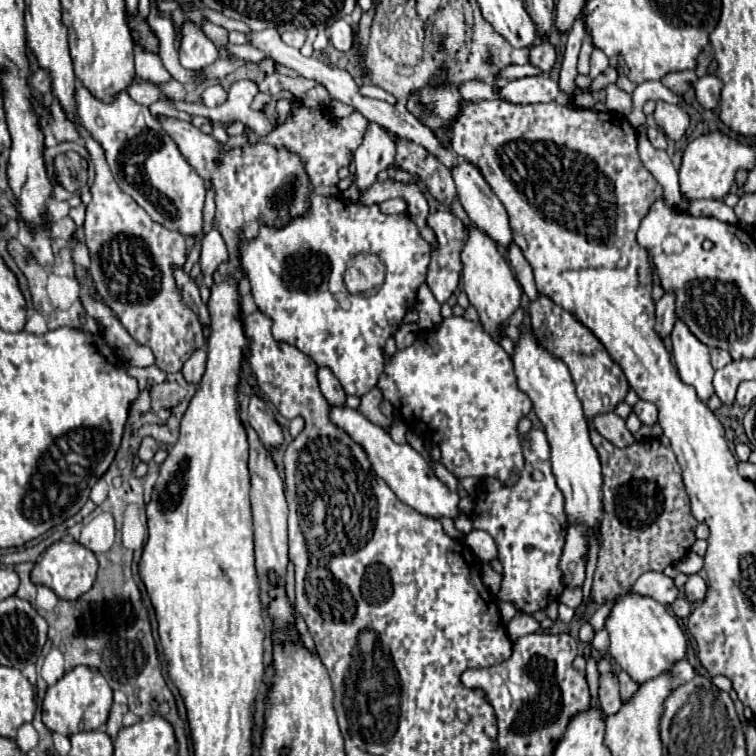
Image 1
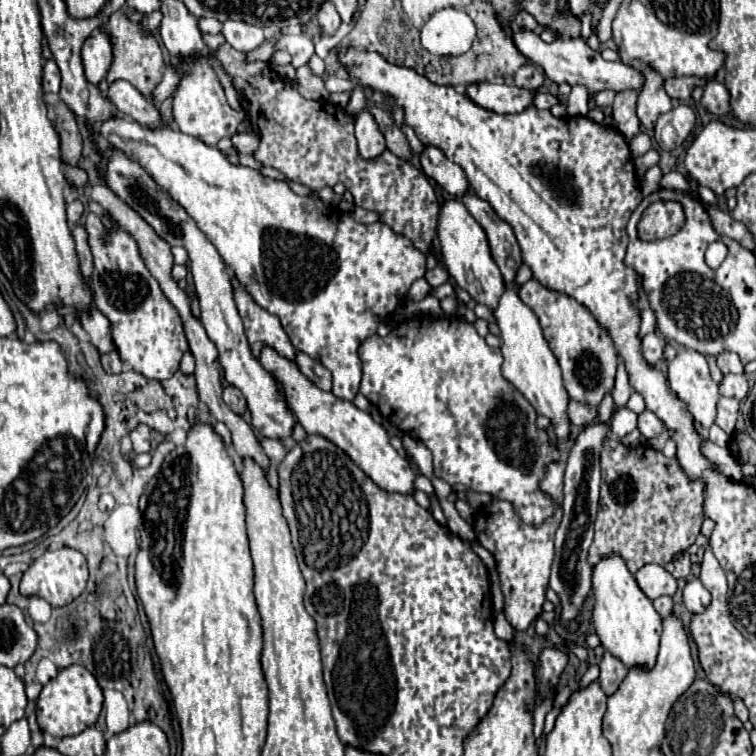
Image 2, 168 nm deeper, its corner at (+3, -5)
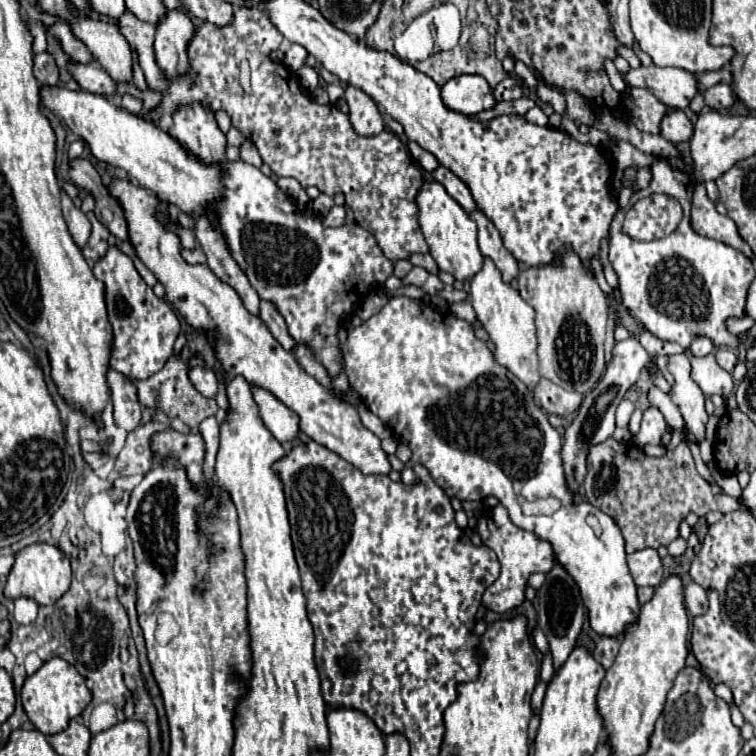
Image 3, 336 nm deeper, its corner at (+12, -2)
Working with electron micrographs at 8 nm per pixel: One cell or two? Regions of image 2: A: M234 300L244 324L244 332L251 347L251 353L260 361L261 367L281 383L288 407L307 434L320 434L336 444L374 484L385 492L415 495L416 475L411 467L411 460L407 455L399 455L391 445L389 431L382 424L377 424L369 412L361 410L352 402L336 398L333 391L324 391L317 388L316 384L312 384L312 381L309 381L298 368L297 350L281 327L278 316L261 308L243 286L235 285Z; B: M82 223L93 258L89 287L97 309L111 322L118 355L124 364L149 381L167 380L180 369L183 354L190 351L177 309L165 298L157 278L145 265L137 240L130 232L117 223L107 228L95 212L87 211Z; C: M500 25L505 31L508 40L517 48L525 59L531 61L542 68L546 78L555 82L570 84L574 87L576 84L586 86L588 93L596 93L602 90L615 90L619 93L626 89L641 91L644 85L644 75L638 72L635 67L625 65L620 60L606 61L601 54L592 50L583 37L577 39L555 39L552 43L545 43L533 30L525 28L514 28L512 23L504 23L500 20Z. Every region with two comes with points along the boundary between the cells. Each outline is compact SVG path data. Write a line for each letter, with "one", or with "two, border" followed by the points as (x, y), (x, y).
A: two, border (259, 359), (261, 351), (268, 346), (281, 356), (295, 362)
B: one
C: one

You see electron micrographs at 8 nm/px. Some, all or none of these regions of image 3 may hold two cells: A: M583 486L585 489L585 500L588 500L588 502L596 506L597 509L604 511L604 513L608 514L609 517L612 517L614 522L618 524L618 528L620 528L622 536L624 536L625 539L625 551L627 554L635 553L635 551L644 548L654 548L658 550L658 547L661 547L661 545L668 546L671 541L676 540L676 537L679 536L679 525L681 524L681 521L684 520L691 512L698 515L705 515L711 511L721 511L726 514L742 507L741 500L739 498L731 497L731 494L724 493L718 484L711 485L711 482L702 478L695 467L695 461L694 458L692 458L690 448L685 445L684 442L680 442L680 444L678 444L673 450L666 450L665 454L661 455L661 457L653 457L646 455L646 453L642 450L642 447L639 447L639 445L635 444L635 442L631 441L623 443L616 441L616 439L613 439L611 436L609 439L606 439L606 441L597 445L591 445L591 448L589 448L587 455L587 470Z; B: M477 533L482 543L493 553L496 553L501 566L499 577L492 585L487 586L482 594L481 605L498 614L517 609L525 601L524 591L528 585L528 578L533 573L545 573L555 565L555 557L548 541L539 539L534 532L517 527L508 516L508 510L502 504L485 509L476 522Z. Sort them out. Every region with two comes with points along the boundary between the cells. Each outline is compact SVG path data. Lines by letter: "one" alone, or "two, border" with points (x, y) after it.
A: one
B: one

